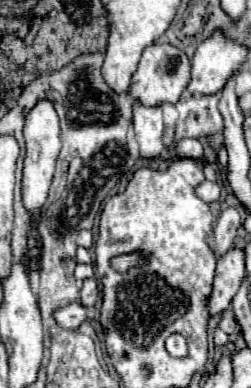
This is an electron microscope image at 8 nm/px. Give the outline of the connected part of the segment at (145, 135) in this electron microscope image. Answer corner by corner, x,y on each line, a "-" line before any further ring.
140,102
134,104
134,136
140,142
140,156
146,160
170,160
176,156
176,150
164,144
160,106
144,108

